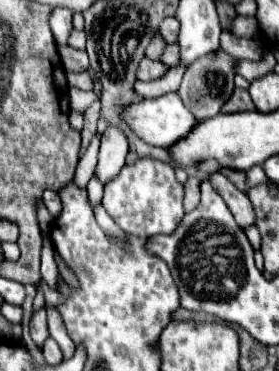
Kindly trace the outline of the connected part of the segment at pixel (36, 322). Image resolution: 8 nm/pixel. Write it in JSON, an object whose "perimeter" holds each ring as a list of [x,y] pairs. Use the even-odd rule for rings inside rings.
{"perimeter":[[[44,307],[32,315],[30,333],[32,333],[32,339],[36,341],[36,345],[38,345],[38,347],[42,347],[44,339],[48,337],[48,327],[46,327],[46,311],[44,311]]]}

